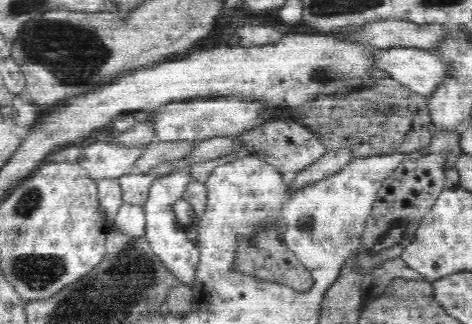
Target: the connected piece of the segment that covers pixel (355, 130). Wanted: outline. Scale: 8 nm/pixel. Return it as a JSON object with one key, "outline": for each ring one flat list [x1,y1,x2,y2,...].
{"outline":[[378,69,376,72,375,78,380,80,378,86,346,96,316,97,297,109,299,117,296,120,318,134,330,150,356,147,358,158,397,151,410,155,424,153,436,133,428,109,429,97,412,92]]}

